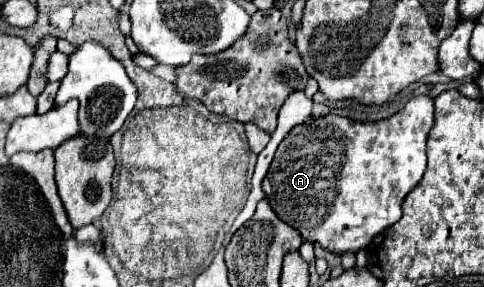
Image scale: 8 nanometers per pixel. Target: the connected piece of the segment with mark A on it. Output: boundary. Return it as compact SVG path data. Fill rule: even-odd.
M425 94L411 98L403 110L377 122L355 122L337 114L327 114L295 126L279 144L263 180L263 192L271 208L285 224L293 226L303 240L317 242L329 252L343 254L365 248L377 234L401 218L403 198L417 186L425 172L425 146L429 130L433 128L433 110L433 98Z

